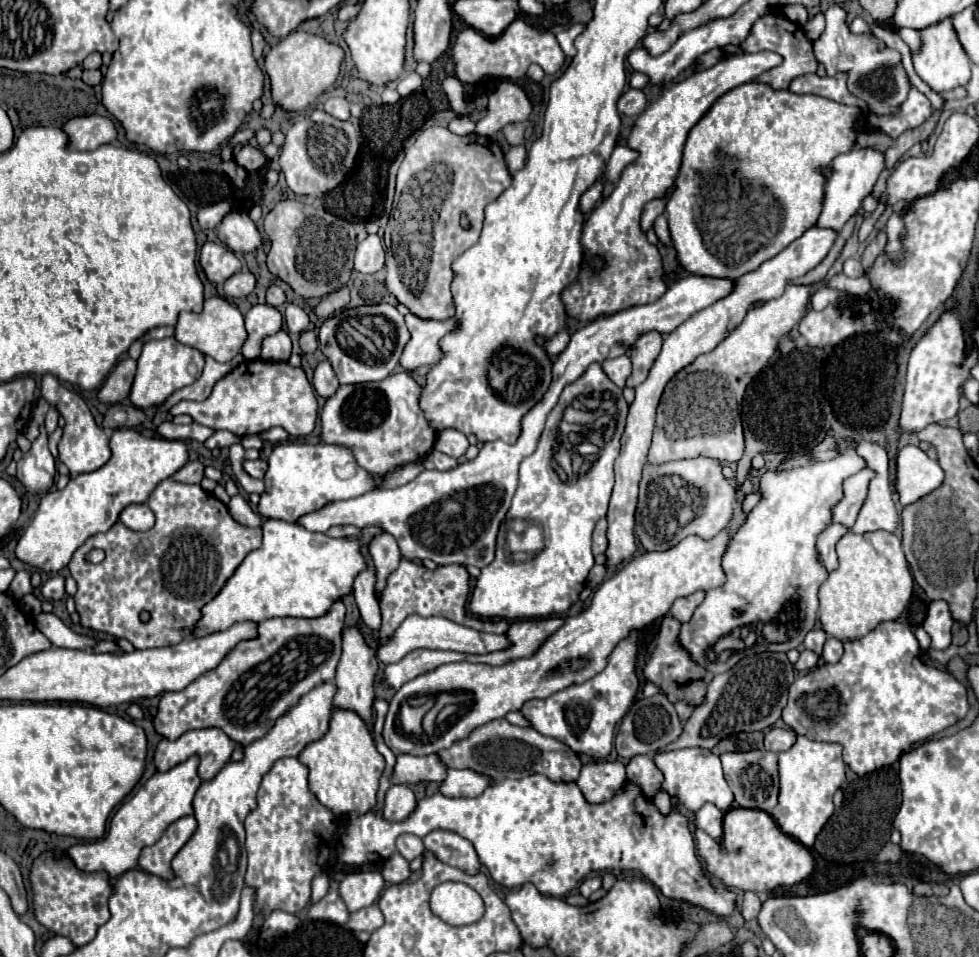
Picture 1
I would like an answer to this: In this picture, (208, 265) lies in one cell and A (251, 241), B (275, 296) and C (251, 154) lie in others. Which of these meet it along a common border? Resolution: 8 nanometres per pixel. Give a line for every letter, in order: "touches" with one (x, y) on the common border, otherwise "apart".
A: touches (230, 250)
B: apart
C: apart

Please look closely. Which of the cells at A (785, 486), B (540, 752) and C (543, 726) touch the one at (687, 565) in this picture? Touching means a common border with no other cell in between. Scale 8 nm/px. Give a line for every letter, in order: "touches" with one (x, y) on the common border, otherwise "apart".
A: touches (722, 567)
B: touches (471, 733)
C: touches (585, 679)

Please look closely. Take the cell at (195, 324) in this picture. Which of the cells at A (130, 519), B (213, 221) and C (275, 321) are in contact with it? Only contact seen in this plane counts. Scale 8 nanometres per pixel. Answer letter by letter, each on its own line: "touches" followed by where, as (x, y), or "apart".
A: apart
B: apart
C: touches (245, 332)

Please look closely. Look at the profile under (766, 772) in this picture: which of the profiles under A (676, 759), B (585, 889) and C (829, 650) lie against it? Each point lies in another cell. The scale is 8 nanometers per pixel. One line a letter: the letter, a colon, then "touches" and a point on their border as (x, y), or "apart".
A: touches (726, 780)
B: apart
C: apart

